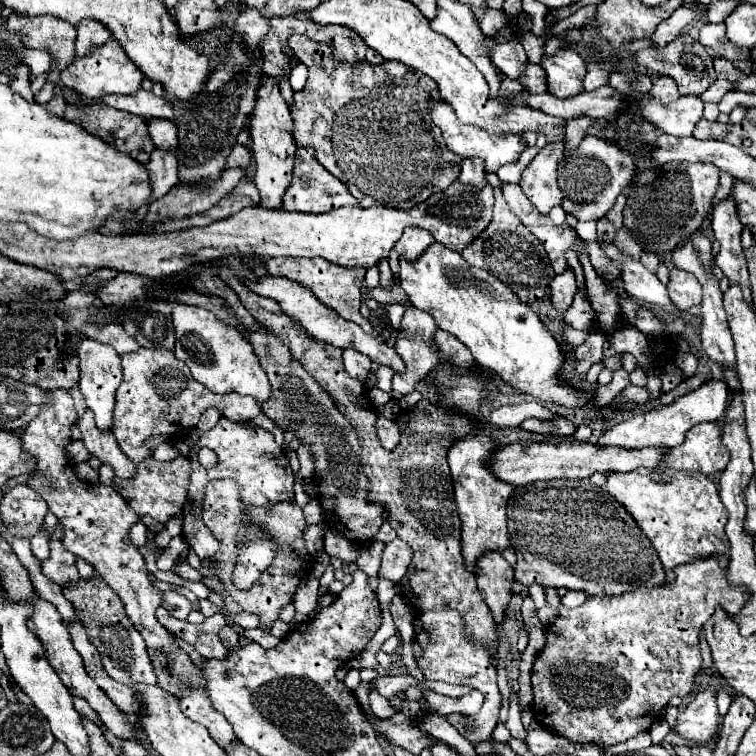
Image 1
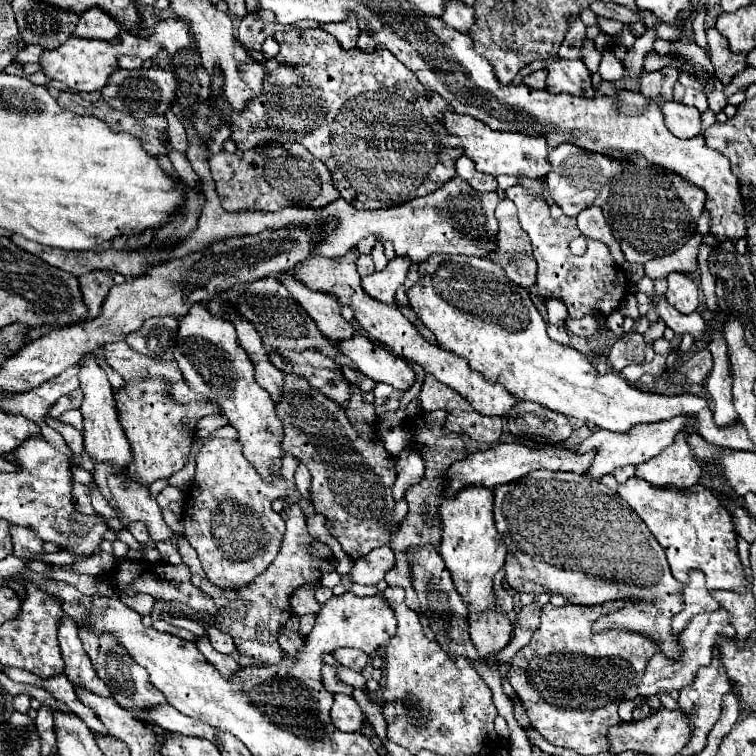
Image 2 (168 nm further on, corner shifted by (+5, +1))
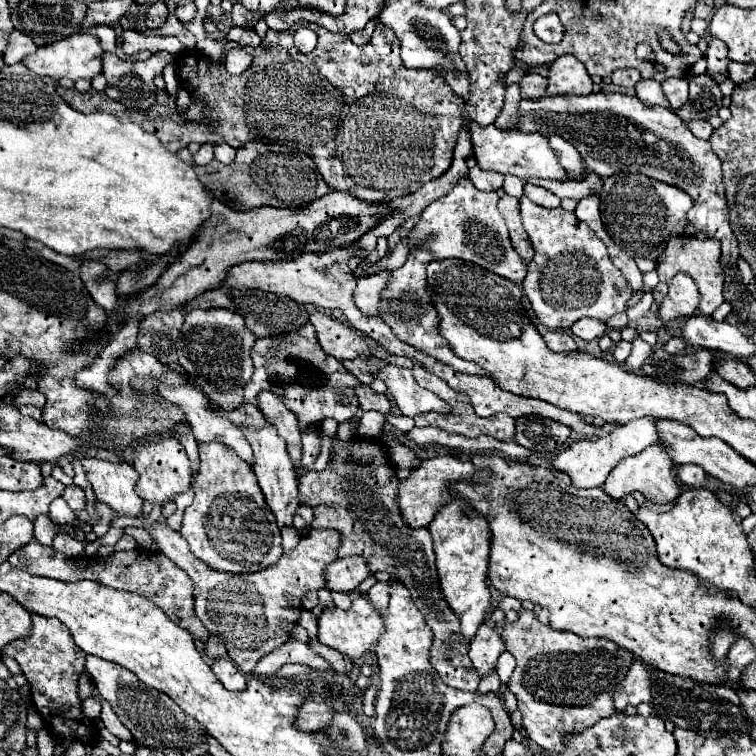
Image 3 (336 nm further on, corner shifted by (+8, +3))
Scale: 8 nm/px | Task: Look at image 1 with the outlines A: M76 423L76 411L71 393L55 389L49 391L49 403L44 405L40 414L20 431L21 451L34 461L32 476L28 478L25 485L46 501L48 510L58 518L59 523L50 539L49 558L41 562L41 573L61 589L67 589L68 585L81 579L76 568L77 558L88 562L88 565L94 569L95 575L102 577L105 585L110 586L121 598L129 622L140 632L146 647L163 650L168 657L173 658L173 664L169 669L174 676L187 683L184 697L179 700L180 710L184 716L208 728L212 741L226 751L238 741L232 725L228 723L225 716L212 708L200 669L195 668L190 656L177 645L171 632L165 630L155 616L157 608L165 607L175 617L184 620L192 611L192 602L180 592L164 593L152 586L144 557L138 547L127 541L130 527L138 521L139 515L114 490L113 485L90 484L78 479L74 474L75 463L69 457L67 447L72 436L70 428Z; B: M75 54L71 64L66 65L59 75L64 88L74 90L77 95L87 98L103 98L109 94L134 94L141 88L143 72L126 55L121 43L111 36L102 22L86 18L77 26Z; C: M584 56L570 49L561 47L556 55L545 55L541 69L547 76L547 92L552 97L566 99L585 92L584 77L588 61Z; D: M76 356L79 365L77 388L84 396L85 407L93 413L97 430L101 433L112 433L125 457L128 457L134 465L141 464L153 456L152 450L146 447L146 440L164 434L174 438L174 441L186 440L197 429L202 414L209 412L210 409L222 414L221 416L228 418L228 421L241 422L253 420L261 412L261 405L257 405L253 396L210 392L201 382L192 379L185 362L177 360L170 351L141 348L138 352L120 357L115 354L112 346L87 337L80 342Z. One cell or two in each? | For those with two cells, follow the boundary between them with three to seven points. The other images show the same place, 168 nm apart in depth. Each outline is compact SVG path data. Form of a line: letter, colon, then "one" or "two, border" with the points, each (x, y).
A: two, border (59, 524), (61, 529), (60, 544), (77, 557)
B: two, border (110, 37), (100, 45), (92, 46), (83, 55), (76, 56)
C: one
D: two, border (121, 357), (122, 376), (114, 395), (110, 432)

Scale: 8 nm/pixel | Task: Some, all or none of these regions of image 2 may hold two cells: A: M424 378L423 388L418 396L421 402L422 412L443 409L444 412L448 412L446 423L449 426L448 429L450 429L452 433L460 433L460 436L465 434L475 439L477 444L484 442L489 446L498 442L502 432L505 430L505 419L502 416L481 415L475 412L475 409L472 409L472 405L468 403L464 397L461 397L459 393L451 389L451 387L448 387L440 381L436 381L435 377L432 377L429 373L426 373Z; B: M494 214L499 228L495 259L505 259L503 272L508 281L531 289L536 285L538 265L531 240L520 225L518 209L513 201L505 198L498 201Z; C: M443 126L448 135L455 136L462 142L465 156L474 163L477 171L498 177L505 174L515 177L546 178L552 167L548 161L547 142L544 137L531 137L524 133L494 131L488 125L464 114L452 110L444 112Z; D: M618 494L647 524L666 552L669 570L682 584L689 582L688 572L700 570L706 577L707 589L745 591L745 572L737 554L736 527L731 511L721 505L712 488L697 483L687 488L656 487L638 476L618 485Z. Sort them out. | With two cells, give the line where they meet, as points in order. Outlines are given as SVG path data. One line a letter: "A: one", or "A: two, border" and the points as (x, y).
A: one
B: one
C: one
D: one

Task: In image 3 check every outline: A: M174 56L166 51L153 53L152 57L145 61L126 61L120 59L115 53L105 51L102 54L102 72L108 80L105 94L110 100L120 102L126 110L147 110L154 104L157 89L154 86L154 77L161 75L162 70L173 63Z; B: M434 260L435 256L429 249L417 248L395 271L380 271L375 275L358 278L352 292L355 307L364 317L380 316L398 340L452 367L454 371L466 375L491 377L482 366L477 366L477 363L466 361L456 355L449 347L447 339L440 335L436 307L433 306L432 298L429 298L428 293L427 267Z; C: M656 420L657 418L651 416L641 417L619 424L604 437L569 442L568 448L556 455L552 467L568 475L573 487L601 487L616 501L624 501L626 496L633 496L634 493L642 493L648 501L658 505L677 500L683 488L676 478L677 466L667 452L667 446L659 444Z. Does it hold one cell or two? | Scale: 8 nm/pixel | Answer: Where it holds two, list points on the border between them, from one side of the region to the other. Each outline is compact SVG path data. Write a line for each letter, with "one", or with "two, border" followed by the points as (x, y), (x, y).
A: one
B: two, border (389, 272), (388, 282), (379, 293), (377, 315)
C: two, border (658, 442), (646, 446), (636, 454), (622, 458), (609, 471), (602, 483), (603, 487)

